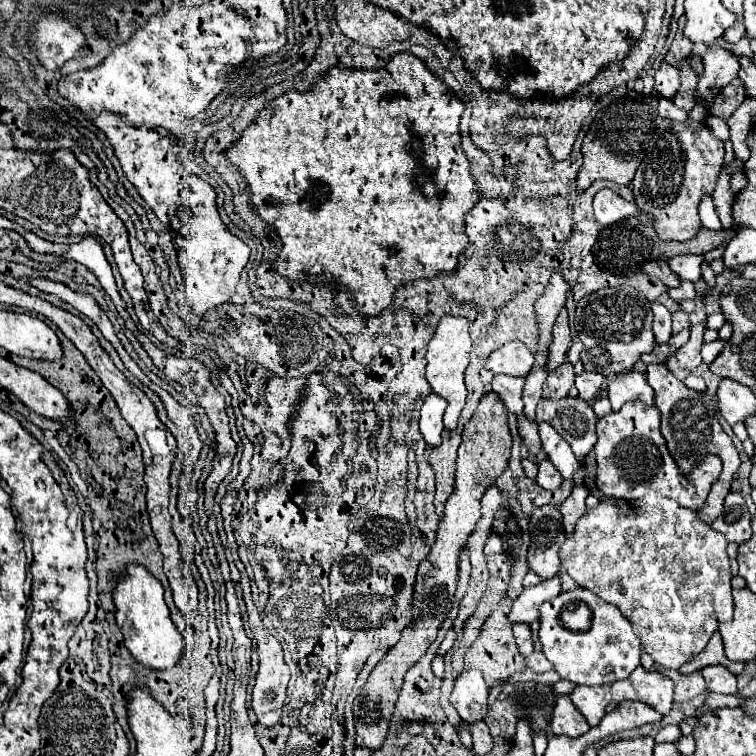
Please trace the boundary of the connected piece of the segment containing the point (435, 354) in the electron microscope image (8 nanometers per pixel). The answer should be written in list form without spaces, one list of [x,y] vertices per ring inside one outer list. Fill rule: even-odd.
[[[453,316],[441,318],[441,322],[437,324],[437,328],[433,332],[433,338],[429,340],[429,346],[427,346],[425,376],[427,376],[427,382],[429,382],[431,390],[447,400],[445,422],[443,422],[445,430],[455,430],[457,428],[457,420],[459,420],[461,410],[465,406],[467,390],[465,390],[465,382],[463,382],[463,372],[469,364],[471,346],[473,346],[473,342],[469,338],[469,322],[461,316],[459,318],[453,318]]]

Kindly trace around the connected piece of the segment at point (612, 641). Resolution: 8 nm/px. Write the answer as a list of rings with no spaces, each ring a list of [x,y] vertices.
[[[587,588],[561,592],[557,598],[543,602],[539,618],[541,652],[553,664],[563,680],[575,684],[595,686],[611,684],[629,678],[641,664],[641,642],[635,636],[631,622],[623,618],[621,610]]]

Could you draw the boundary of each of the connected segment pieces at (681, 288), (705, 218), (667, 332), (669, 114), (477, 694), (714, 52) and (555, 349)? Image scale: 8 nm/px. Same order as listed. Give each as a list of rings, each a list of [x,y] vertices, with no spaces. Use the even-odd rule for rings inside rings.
[[[687,280],[685,282],[681,282],[677,288],[669,288],[669,296],[673,298],[673,300],[677,300],[677,302],[681,302],[681,300],[695,300],[695,290],[693,290],[693,284],[689,284]]]
[[[709,196],[699,204],[699,216],[701,216],[701,222],[703,222],[705,228],[709,228],[709,230],[721,230],[719,216],[717,216],[713,200]]]
[[[653,304],[653,332],[657,344],[665,344],[671,338],[671,312],[663,304]]]
[[[657,96],[657,98],[659,98],[659,106],[657,106],[659,116],[669,118],[669,120],[687,120],[687,112],[685,112],[685,110],[677,108],[677,106],[675,106],[671,100],[667,100],[667,98],[661,98],[661,96]]]
[[[463,670],[453,686],[451,692],[451,706],[459,712],[463,722],[471,724],[483,720],[487,714],[487,684],[479,670]]]
[[[709,46],[703,56],[703,76],[699,78],[697,92],[709,104],[713,98],[737,78],[739,58],[719,46]]]
[[[561,310],[553,326],[553,342],[549,346],[549,362],[547,362],[549,372],[557,370],[565,362],[569,344],[571,344],[571,332],[569,332],[569,322],[567,322],[567,310]]]

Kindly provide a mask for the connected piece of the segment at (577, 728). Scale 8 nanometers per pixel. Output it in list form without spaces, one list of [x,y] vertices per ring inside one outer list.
[[[567,694],[557,696],[553,714],[551,714],[551,732],[557,736],[569,736],[579,738],[589,730],[589,724],[585,722],[585,716],[571,704],[571,698]]]

